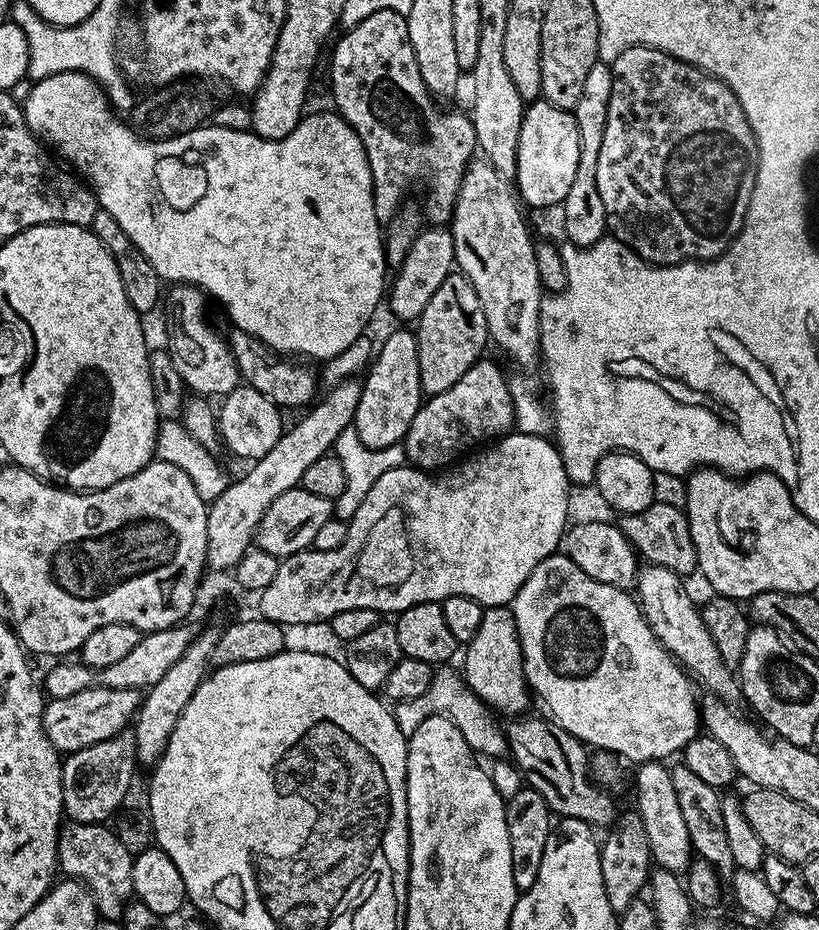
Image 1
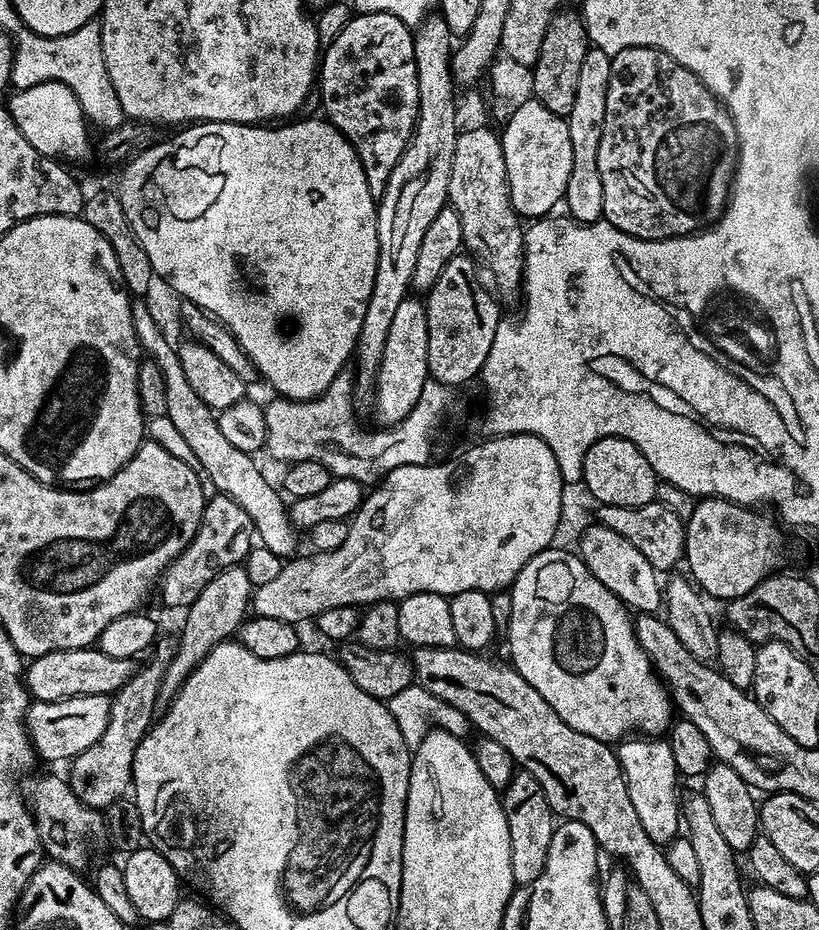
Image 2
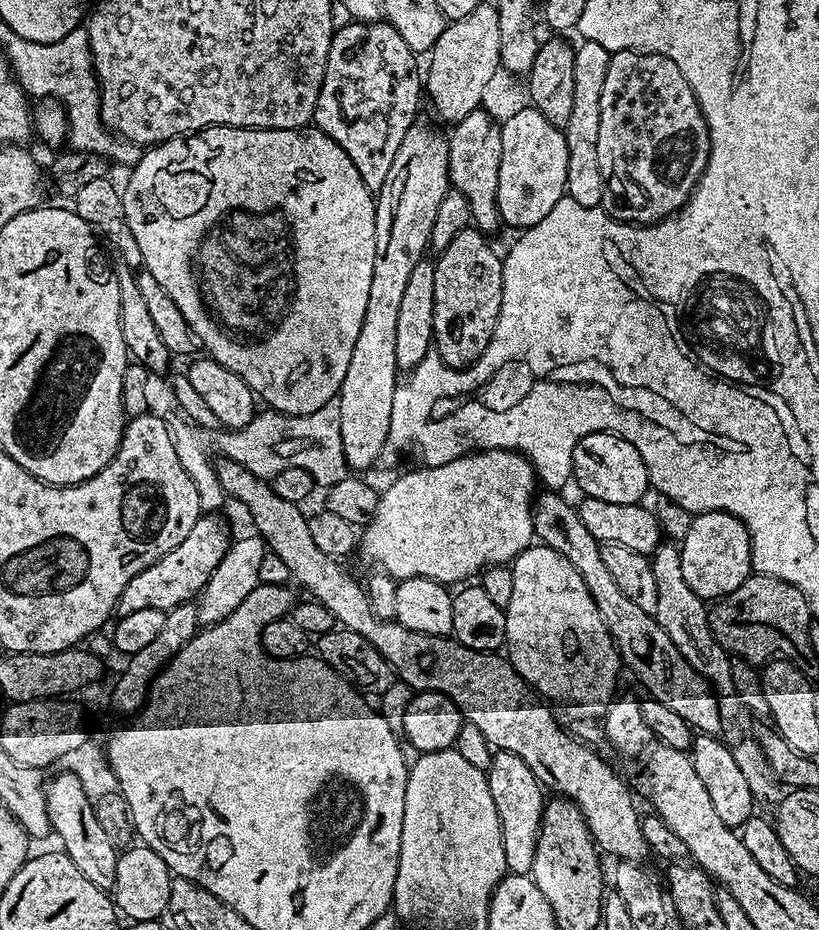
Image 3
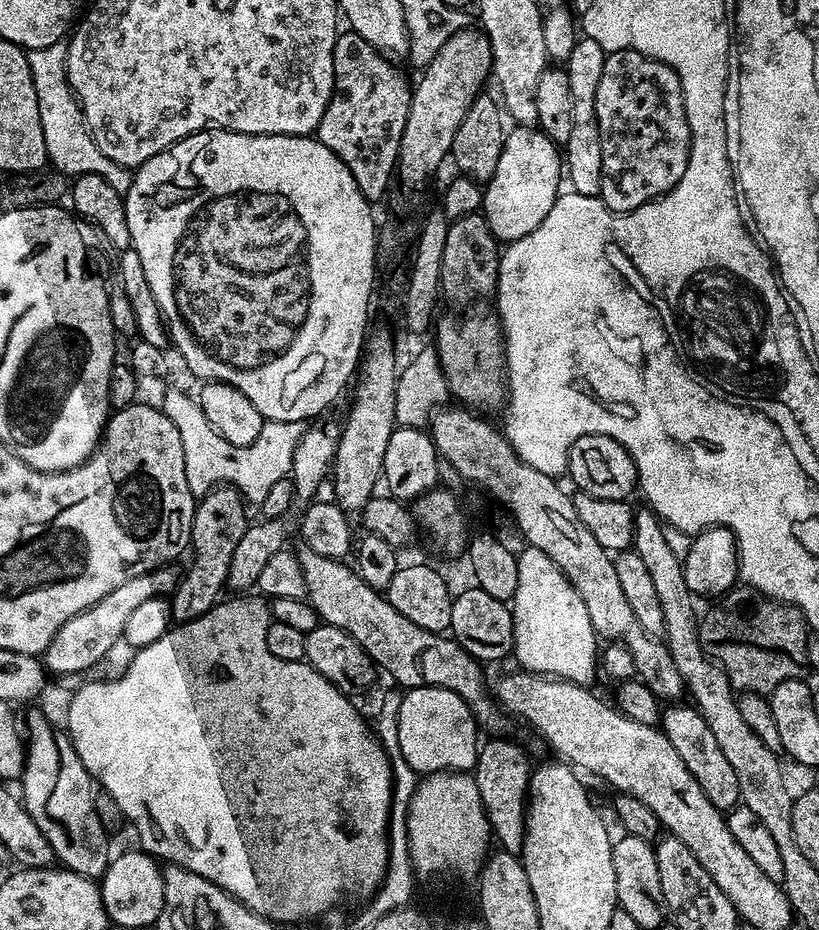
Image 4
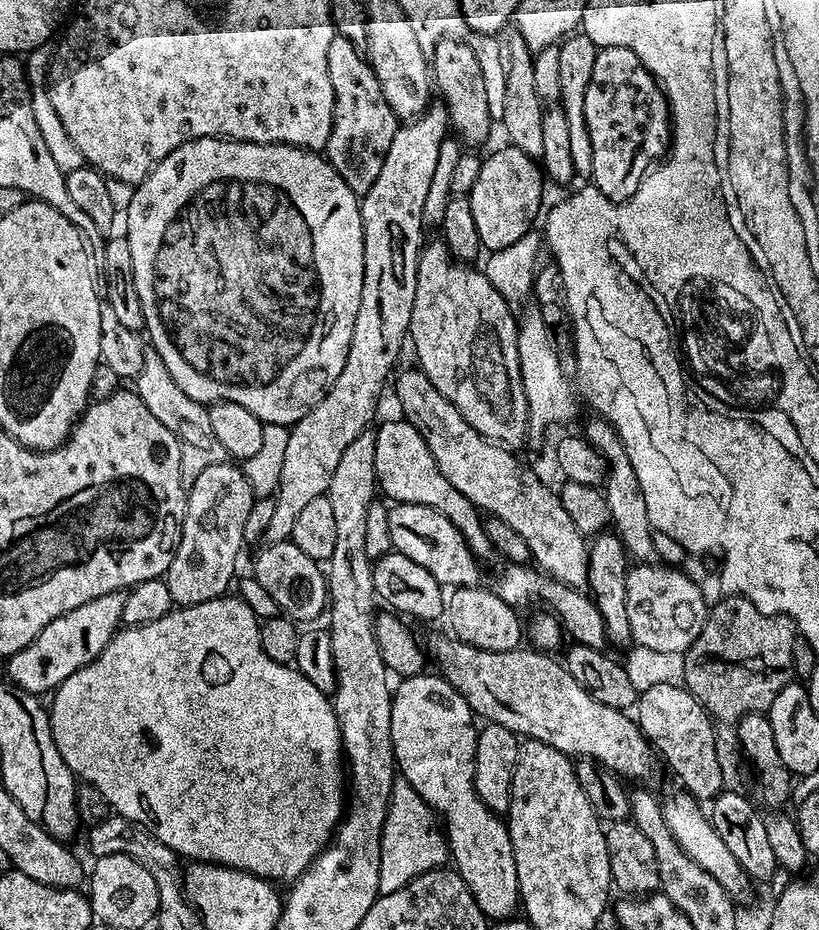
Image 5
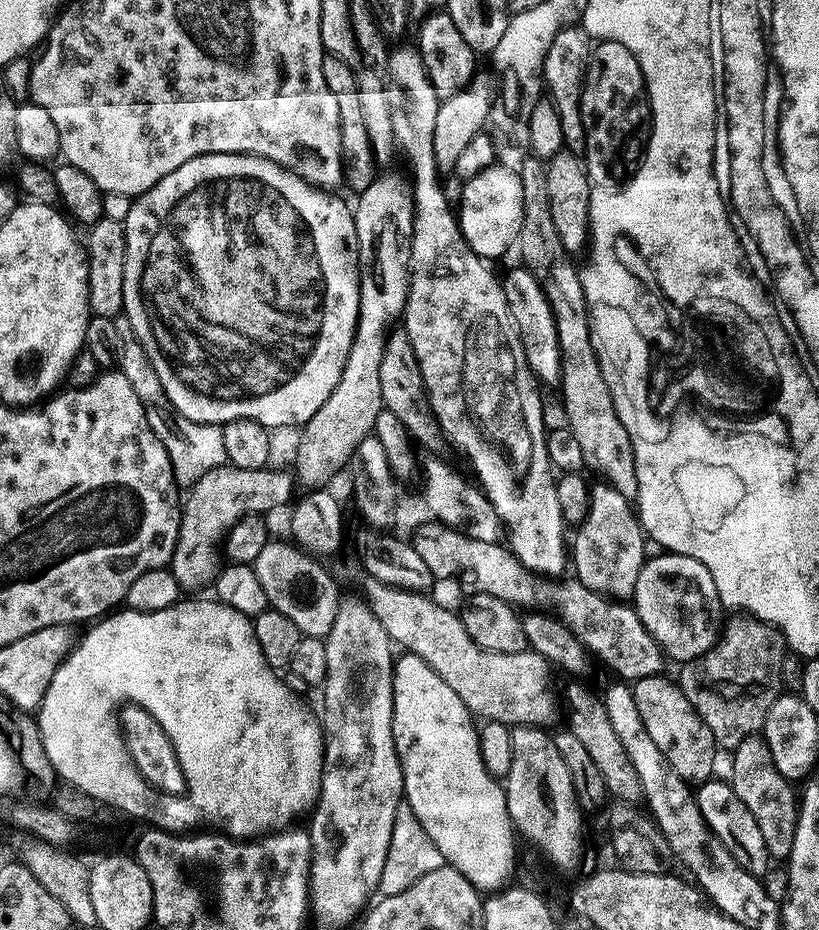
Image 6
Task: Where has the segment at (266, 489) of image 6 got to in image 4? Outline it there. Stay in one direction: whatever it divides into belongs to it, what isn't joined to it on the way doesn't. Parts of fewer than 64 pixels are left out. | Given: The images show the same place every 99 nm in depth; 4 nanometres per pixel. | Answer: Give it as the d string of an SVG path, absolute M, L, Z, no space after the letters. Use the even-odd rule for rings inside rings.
M221 482L199 497L192 518L192 538L190 541L190 556L192 561L188 569L179 573L176 587L171 593L173 621L183 622L193 620L206 614L221 599L230 574L230 558L234 558L234 549L246 534L250 517L244 513L245 501L239 490L227 482Z

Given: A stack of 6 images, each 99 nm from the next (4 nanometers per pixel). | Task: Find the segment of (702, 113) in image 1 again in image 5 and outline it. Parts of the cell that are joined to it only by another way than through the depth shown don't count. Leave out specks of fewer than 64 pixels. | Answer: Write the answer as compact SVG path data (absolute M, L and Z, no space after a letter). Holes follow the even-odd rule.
M604 46L597 51L594 58L594 71L590 74L590 86L586 86L586 94L584 95L584 113L586 114L586 126L590 130L590 146L594 146L594 166L590 177L591 183L596 183L596 188L600 191L597 193L605 200L615 200L617 202L629 200L630 197L635 196L641 180L646 175L646 169L665 159L670 151L670 145L673 141L672 112L668 108L668 97L664 95L664 89L650 74L650 70L646 70L646 66L640 61L638 54L634 54L634 50L622 46L610 46L608 48Z

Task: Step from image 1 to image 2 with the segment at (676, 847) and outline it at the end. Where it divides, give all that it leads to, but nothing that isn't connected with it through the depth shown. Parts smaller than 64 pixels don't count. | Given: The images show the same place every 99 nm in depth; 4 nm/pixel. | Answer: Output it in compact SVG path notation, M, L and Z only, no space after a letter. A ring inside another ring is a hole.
M636 734L619 741L614 751L624 775L626 791L630 793L630 802L642 821L642 830L646 830L655 844L667 846L682 832L682 796L676 793L678 773L674 750L670 750L667 739Z

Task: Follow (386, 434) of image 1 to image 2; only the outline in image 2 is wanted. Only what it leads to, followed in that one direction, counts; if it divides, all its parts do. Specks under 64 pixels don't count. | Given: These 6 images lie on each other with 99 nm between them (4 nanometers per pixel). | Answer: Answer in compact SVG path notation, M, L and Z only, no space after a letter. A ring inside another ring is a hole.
M409 294L394 313L390 331L386 337L386 350L382 350L382 366L376 375L376 391L371 401L372 416L381 429L394 427L414 410L422 394L422 386L429 380L427 346L429 327L425 301L419 295Z

